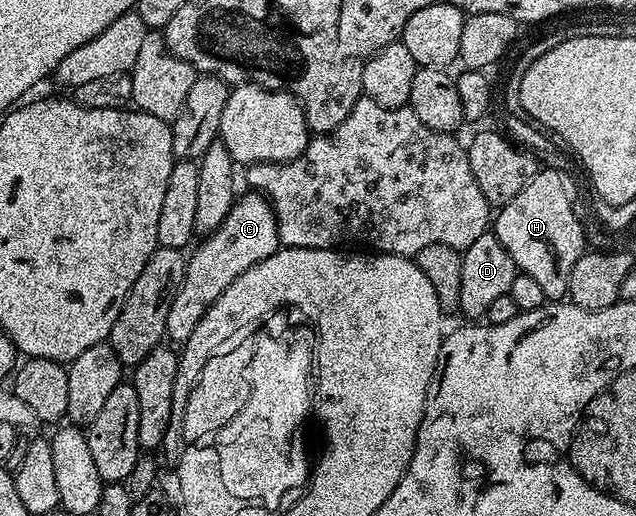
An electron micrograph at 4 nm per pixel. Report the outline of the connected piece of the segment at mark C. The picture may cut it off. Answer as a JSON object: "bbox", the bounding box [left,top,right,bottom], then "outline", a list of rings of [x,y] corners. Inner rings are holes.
{"bbox":[166,190,281,346],"outline":[[[254,190],[246,194],[248,196],[240,195],[236,199],[229,214],[225,214],[225,222],[221,222],[217,230],[206,233],[200,239],[203,241],[190,249],[181,290],[177,290],[173,306],[169,306],[166,339],[172,345],[182,346],[189,334],[193,334],[197,322],[205,318],[205,310],[209,310],[209,306],[213,306],[213,302],[217,302],[217,298],[221,298],[225,290],[233,286],[233,282],[237,282],[245,270],[249,270],[249,266],[262,264],[265,258],[269,258],[269,254],[278,252],[281,247],[271,201]]]}

